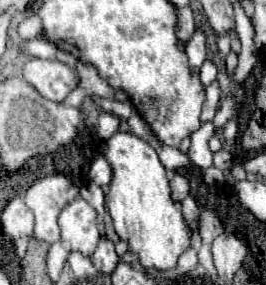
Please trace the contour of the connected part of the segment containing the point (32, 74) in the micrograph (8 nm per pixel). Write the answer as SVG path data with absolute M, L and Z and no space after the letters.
M29 59L23 67L23 77L29 81L43 97L51 101L65 101L65 97L79 85L79 75L73 67L61 61Z

